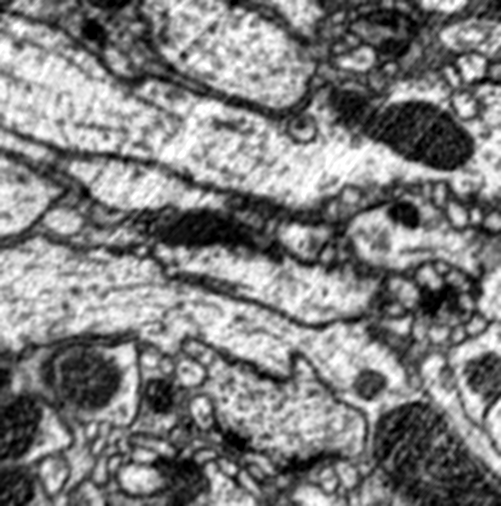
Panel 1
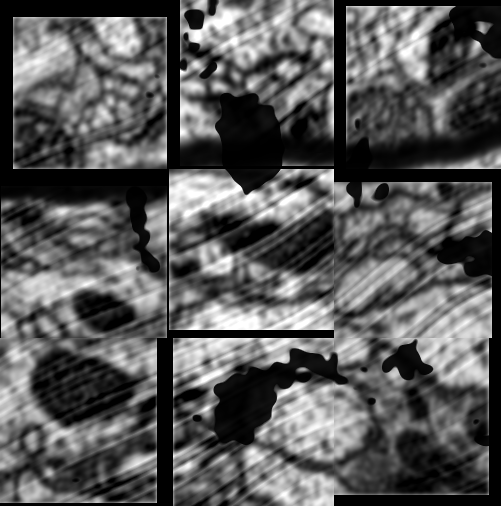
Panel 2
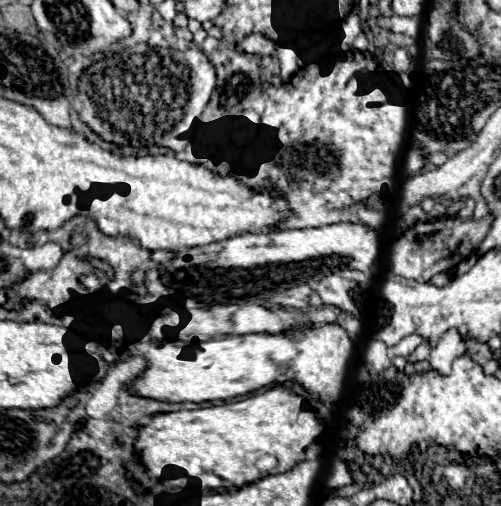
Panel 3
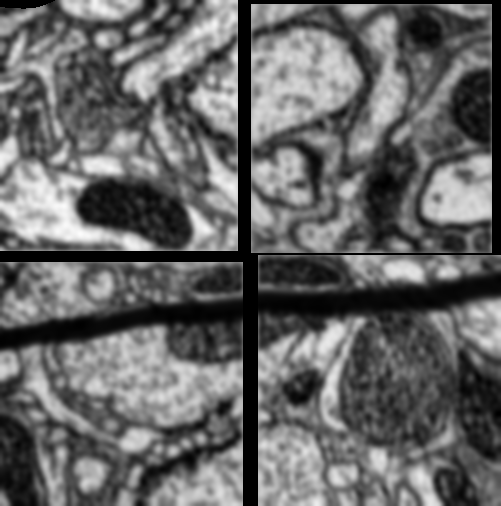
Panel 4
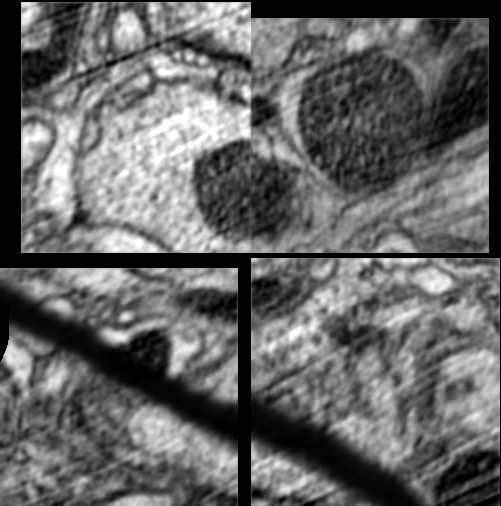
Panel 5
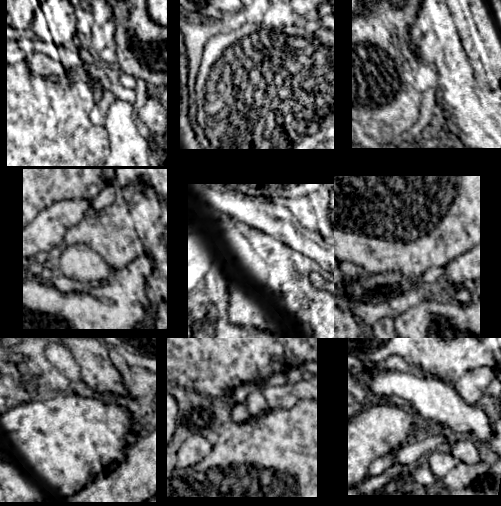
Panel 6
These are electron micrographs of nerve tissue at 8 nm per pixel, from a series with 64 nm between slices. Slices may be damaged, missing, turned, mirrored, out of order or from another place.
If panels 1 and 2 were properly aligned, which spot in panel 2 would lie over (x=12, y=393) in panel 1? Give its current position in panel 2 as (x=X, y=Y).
(x=449, y=94)

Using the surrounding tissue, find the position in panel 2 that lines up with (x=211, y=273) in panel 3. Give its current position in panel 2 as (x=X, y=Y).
(x=303, y=224)

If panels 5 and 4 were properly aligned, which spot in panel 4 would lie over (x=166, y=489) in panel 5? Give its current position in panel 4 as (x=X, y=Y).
(x=146, y=20)

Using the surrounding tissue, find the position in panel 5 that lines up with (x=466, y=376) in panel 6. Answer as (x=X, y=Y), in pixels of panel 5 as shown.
(x=25, y=352)

